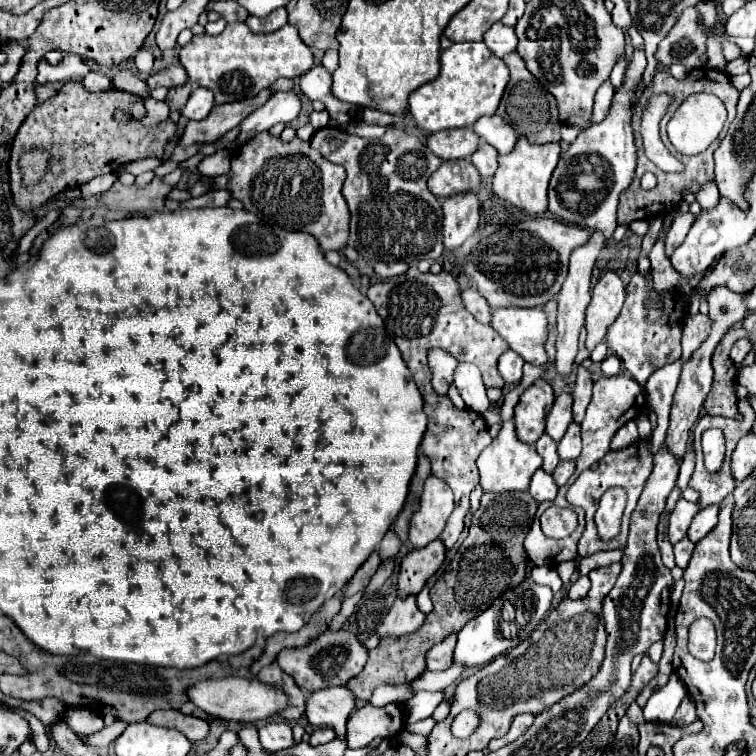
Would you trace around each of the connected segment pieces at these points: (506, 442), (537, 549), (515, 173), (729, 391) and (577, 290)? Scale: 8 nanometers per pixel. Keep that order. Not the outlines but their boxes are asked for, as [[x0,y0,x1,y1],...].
[[478,421,542,493],[524,507,584,565],[492,137,560,215],[704,325,746,419],[554,233,608,377]]

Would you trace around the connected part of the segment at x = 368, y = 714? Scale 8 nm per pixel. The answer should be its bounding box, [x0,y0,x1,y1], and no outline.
[348,705,398,749]

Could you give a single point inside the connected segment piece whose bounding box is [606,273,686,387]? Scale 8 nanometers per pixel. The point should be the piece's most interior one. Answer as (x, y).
(646, 338)

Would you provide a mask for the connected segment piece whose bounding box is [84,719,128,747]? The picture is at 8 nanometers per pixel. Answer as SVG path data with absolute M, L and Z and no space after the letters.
M114 719L114 723L112 725L108 725L108 727L104 727L102 731L98 731L96 735L92 735L92 737L88 737L84 743L86 745L92 745L92 747L108 747L110 743L114 743L116 739L118 739L118 735L126 729L126 721L122 721L122 719Z

